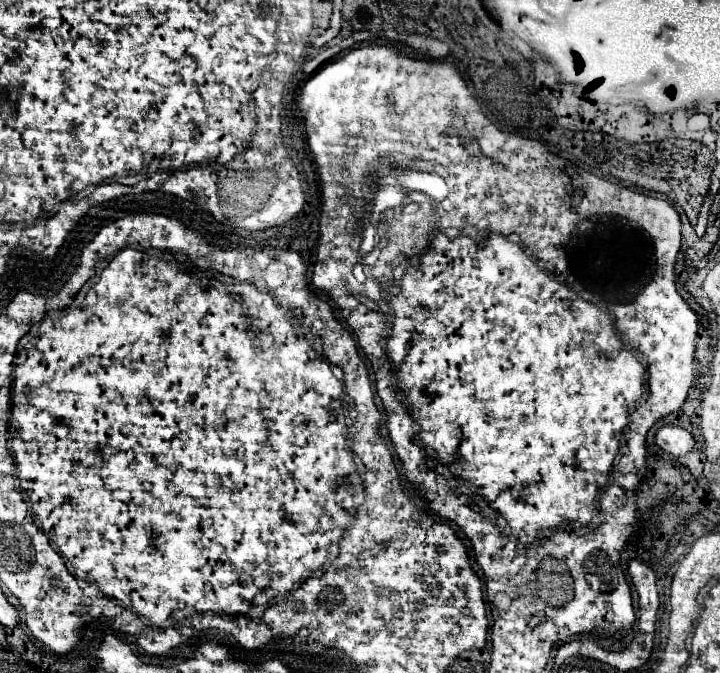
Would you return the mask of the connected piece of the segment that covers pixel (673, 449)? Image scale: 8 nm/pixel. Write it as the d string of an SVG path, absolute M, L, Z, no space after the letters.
M677 425L661 427L655 435L655 443L673 457L685 457L695 447L691 433L677 427Z

